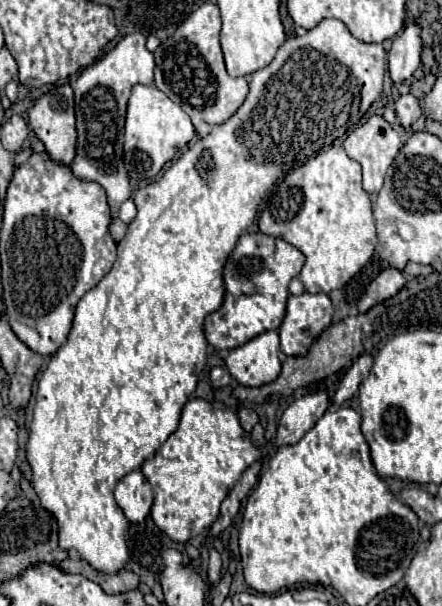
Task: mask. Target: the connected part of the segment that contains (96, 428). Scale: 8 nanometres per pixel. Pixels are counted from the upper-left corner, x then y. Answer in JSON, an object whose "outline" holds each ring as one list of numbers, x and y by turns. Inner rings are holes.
{"outline":[[324,19,324,21,320,21,320,25,316,29,308,31,304,37,288,39,278,49,274,61,266,69,260,69,260,71,250,75,250,93,248,93,246,101,242,103,242,107,226,123,216,125,210,131,210,135,198,139,194,143,194,147,184,151,182,157,168,171,164,171,164,175,158,183,152,183,152,185,136,191,134,203,138,207,138,215,128,225,126,237,118,243,118,257,114,261,112,271,78,301,68,341,52,355,50,363,46,365,46,369,42,371,42,375,38,379,36,407,34,407,34,417,32,417,32,423,30,423,30,435,28,435,28,441,26,441,26,461,30,463,30,469,32,469,32,487,38,495,38,499,40,499,40,505,48,513,52,513,54,519,58,521,58,545,60,545,60,549,64,549,64,551,76,549,82,555,82,559,88,561,88,565,92,569,102,571,102,573,118,573,126,567,126,563,130,561,128,547,126,547,128,521,126,521,126,515,122,513,122,509,118,507,118,503,114,499,114,487,118,485,118,481,124,475,140,469,144,461,152,459,156,455,156,451,160,449,160,445,178,427,182,407,190,399,190,395,194,393,198,375,206,365,208,343,204,339,202,323,204,323,206,315,214,313,222,303,222,295,224,295,222,267,224,267,228,255,232,253,238,237,252,225,260,199,276,183,276,179,280,175,284,175,286,171,290,171,292,167,302,165,308,157,316,155,322,147,328,147,334,139,342,137,350,129,350,123,356,125,362,119,362,115,370,109,370,105,382,93,384,71,386,71,386,51,384,51,382,45,362,43,356,37,352,37,352,33,348,31,348,27,342,21],[206,151,210,151,210,157,212,157,212,163,214,163,210,171,206,171]]}

